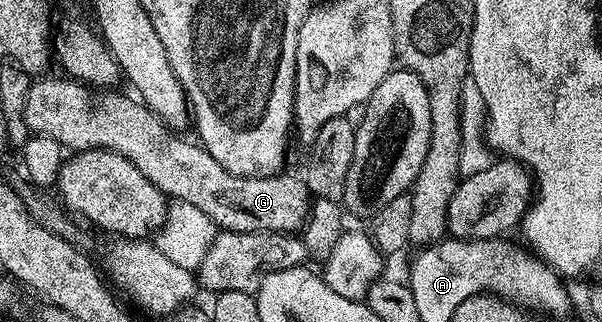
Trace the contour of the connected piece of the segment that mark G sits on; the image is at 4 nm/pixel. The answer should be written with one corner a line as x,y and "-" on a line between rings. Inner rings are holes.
39,78
32,83
31,88
28,90
28,98
25,100
25,125
31,134
53,138
58,144
62,144
64,149
74,150
75,152
83,152
86,148
109,148
112,152
121,154
126,160
133,162
133,166
137,166
137,170
141,170
141,174
145,174
145,178
149,178
149,182
153,182
153,186
160,188
164,196
180,200
181,202
189,202
189,206
197,206
197,210
205,210
205,214
209,214
209,218
215,223
216,229
224,232
289,232
295,234
307,223
307,215
311,212
311,201
313,197
311,191
307,188
306,179
299,177
298,180
295,176
287,176
288,174
277,176
238,176
229,170
225,170
225,166
221,166
221,162
217,162
217,158
213,158
213,154
206,152
202,144
196,142
194,139
191,139
192,141
182,140
179,137
182,135
176,134
172,129
168,128
154,112
148,110
146,104
132,98
130,95
128,95
129,97
122,96
121,93
115,92
119,90
107,90
99,94
94,104
91,101
92,89
86,84
80,84
79,81
70,78
62,78
63,80
43,79
47,78

